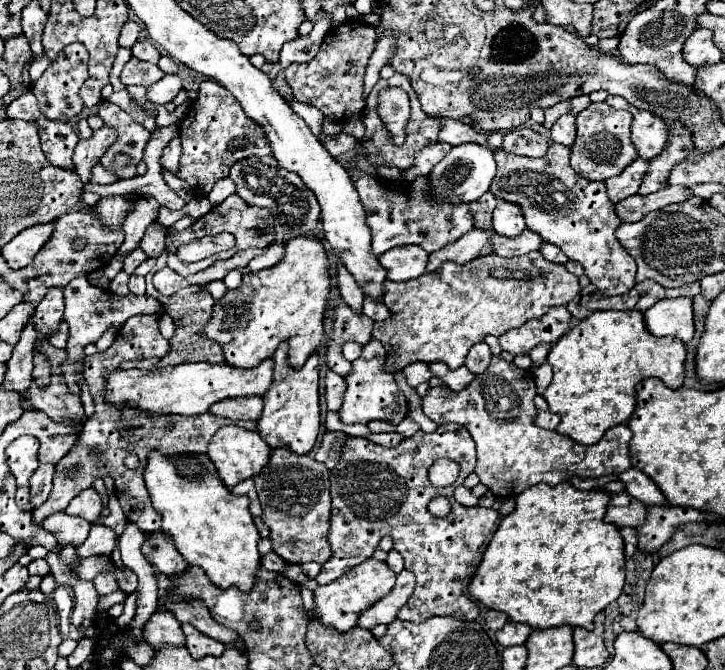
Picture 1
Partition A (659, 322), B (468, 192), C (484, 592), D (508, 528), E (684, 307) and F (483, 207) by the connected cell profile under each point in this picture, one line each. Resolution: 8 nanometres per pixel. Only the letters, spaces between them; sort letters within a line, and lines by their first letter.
A E
B
C D
F

